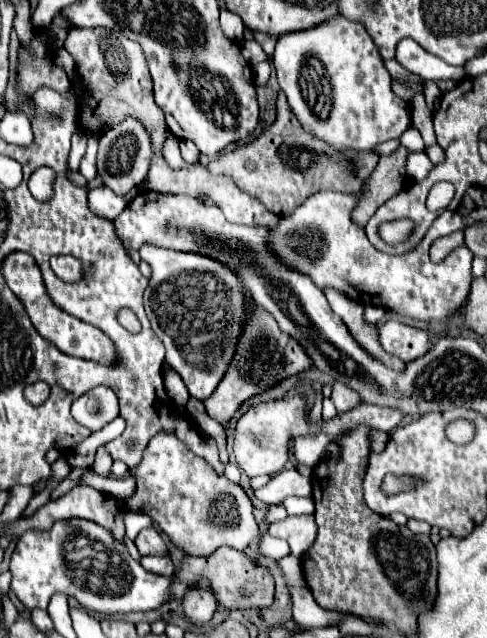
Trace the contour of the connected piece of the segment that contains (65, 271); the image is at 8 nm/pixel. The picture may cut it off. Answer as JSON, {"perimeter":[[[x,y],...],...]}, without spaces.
{"perimeter":[[[52,256],[50,266],[54,274],[64,282],[78,282],[82,278],[80,260],[74,260],[70,256]]]}

